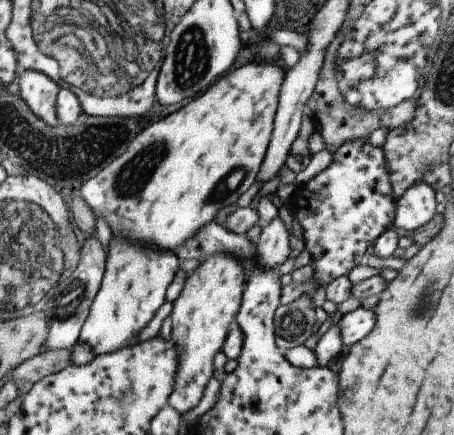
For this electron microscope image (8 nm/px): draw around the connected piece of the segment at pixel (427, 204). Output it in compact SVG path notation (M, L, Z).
M417 181L398 199L398 212L393 228L400 232L425 226L437 212L436 190L425 181Z

